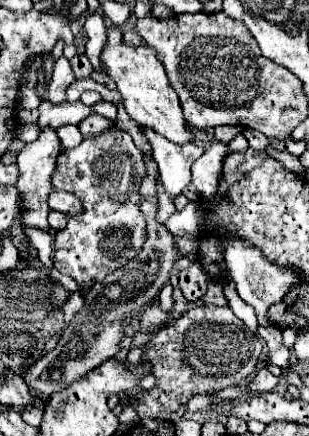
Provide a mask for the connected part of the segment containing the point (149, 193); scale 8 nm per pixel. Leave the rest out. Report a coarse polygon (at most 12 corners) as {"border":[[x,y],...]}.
{"border":[[153,156],[139,198],[147,240],[85,294],[55,350],[19,368],[43,398],[113,358],[177,258],[157,220]]}

